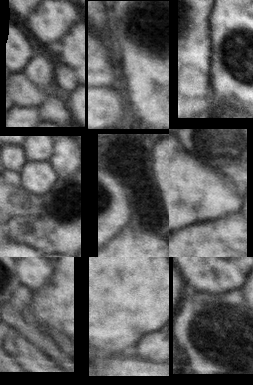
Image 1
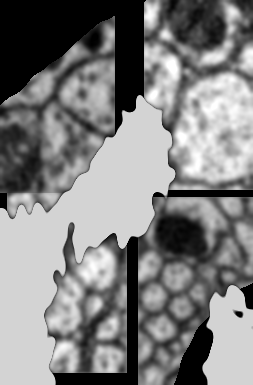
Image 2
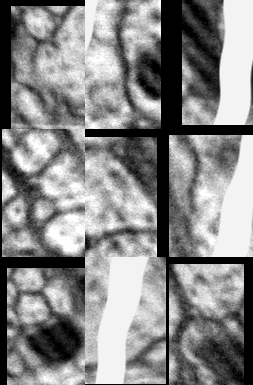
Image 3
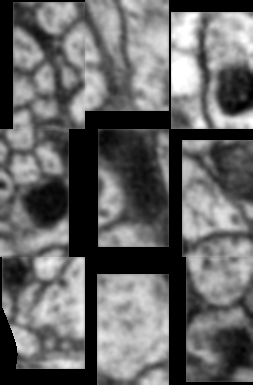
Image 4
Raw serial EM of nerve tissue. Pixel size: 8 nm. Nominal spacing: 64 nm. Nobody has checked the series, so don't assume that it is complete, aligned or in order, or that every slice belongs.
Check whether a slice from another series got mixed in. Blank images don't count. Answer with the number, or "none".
none

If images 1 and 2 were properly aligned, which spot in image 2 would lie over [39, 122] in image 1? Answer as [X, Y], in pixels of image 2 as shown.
[148, 311]

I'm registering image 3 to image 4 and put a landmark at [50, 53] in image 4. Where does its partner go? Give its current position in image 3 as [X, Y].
[22, 190]

